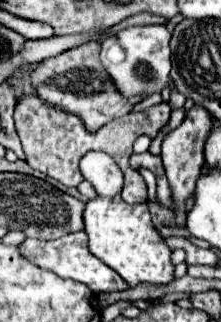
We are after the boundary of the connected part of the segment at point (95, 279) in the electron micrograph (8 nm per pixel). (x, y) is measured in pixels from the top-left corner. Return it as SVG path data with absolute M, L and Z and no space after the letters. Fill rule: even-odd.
M85 231L69 233L69 235L63 235L63 237L55 239L55 241L27 239L27 241L23 241L19 245L19 249L23 251L25 257L29 257L31 261L35 261L39 267L55 271L63 279L73 279L73 281L85 283L93 293L123 291L123 289L127 289L127 285L123 283L123 279L119 279L119 275L115 275L115 271L111 267L107 267L103 261L99 261L95 255L91 255L91 251L87 247L87 233Z

